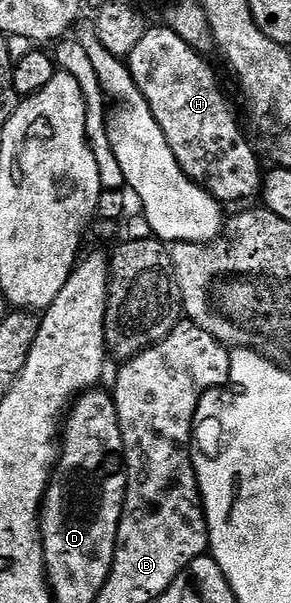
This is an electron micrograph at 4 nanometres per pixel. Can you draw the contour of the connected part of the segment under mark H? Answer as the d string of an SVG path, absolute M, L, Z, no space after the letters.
M167 25L150 26L145 36L131 49L127 60L131 77L135 77L135 85L139 85L139 93L147 101L155 121L159 121L159 129L163 129L163 137L167 137L167 145L171 145L171 153L175 153L175 161L183 169L192 183L205 188L218 203L241 203L244 199L258 198L263 166L257 160L253 147L247 136L241 132L237 124L237 115L229 104L223 88L217 84L217 75L202 52L196 51L179 33L172 31Z

